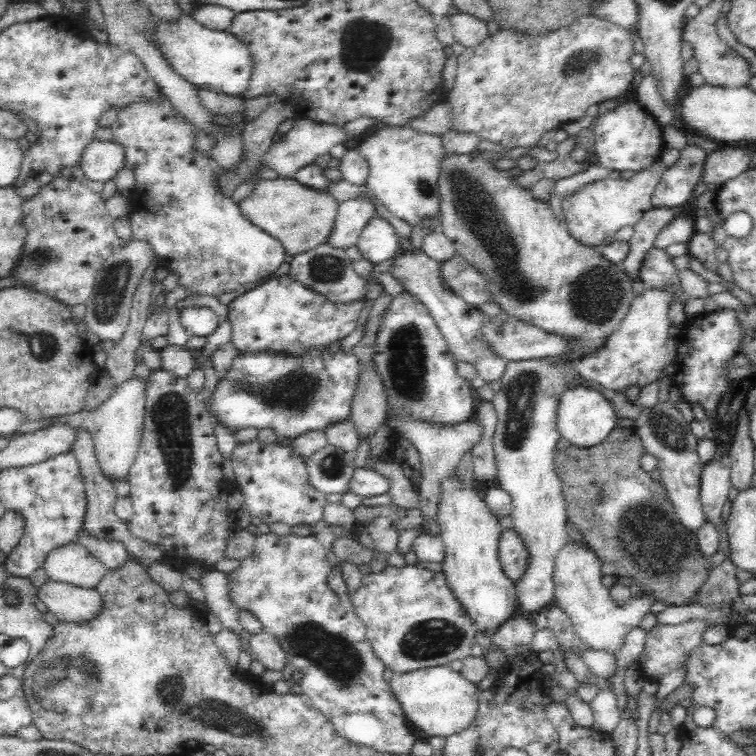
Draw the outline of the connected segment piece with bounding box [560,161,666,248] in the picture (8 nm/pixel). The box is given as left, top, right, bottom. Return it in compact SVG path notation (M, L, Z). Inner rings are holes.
M658 161L644 170L638 171L632 178L603 179L587 182L574 190L570 196L561 198L563 224L568 234L585 247L598 246L611 242L612 237L624 226L636 226L648 210L652 210L655 188L666 166Z

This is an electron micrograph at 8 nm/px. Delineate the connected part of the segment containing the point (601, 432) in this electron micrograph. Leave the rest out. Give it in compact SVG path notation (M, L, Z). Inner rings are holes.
M579 385L568 390L558 406L558 431L562 438L581 448L603 442L617 427L618 417L612 404L598 390Z

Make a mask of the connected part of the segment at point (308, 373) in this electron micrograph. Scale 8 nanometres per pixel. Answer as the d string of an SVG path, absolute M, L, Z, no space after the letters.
M310 350L306 356L293 358L271 352L238 354L226 378L218 381L212 398L211 411L220 423L237 432L248 427L270 428L282 441L290 441L310 430L325 430L328 424L350 419L351 407L360 382L362 367L353 353L330 355L324 350Z

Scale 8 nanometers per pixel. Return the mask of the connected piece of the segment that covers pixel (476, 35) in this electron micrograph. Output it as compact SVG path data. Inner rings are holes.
M463 12L448 17L455 42L458 42L465 50L478 47L479 44L482 44L482 40L487 37L487 23L483 20L478 20Z

